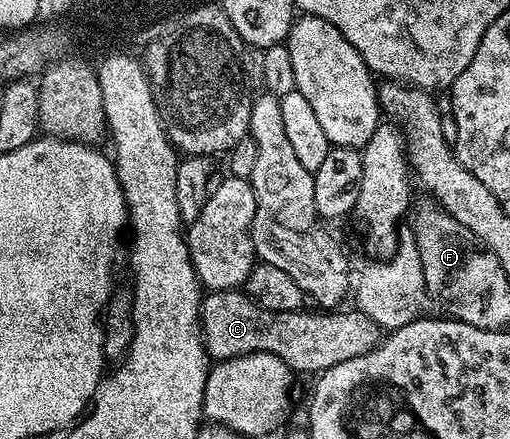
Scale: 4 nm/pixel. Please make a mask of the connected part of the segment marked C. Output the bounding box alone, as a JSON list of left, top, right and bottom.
[201,289,383,376]

